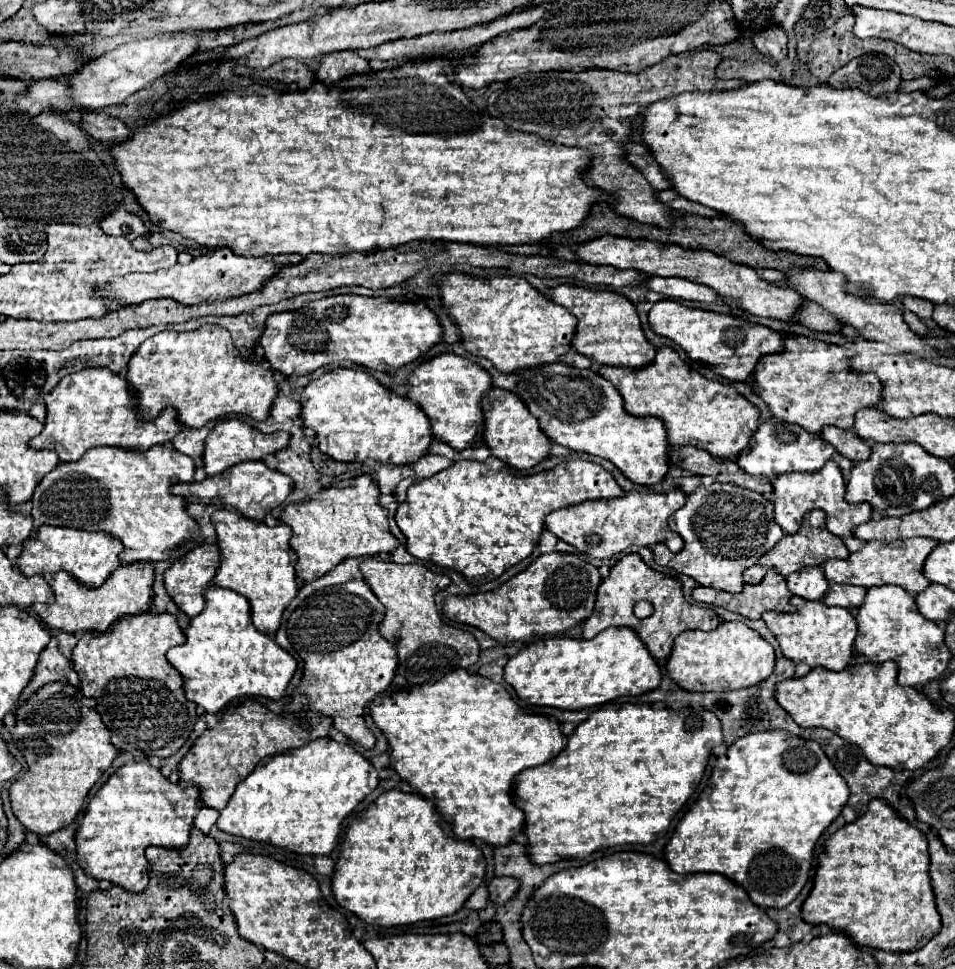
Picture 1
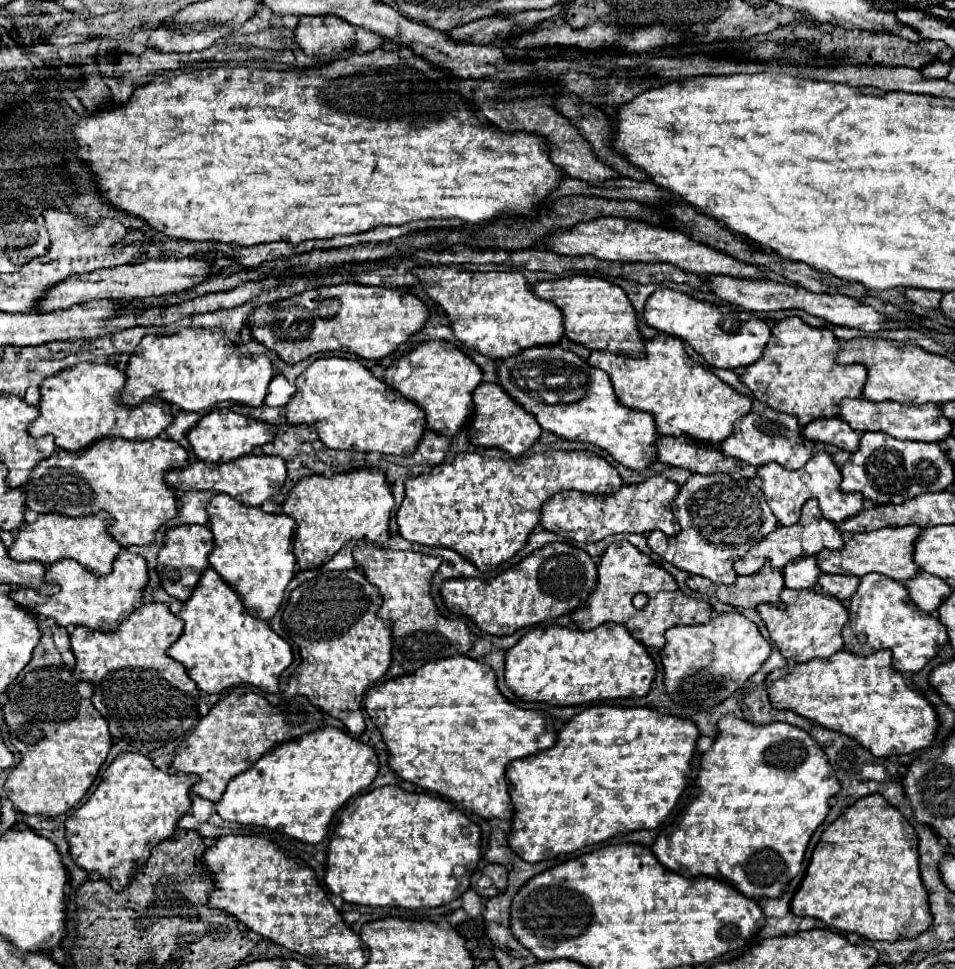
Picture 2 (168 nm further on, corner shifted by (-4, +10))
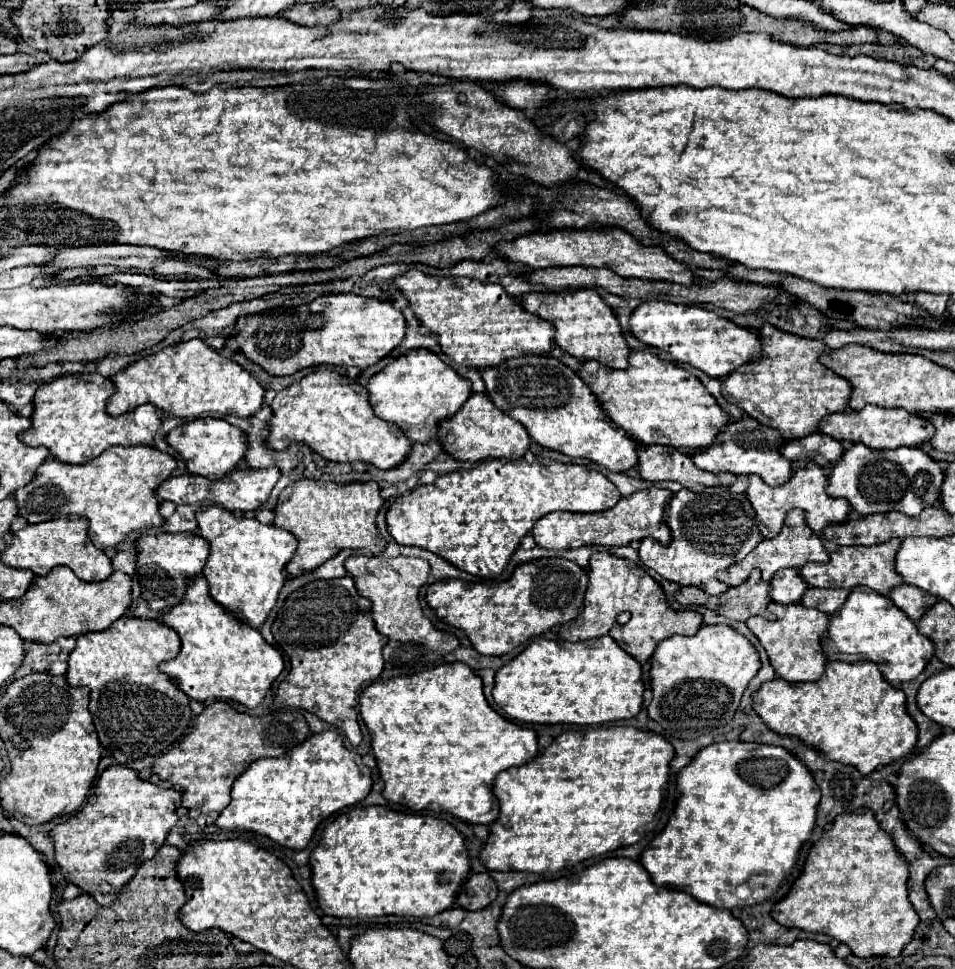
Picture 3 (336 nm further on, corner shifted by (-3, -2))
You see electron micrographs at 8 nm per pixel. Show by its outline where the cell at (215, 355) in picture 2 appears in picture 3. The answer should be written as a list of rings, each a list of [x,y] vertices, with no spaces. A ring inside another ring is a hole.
[[[200,338],[168,346],[152,356],[128,364],[112,378],[112,384],[116,392],[106,406],[110,416],[130,412],[150,402],[156,408],[180,418],[196,418],[208,412],[250,418],[262,406],[266,392],[252,374],[248,374],[230,358],[220,356]]]

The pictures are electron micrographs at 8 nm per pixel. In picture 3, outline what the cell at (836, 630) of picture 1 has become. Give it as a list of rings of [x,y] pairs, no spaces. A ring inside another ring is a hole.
[[[772,602],[768,606],[768,610],[776,616],[774,622],[770,622],[762,616],[752,616],[746,620],[746,626],[764,646],[764,650],[770,658],[770,664],[774,666],[776,676],[780,676],[788,682],[818,680],[822,676],[824,664],[826,664],[826,658],[824,658],[822,646],[820,646],[820,638],[828,628],[828,614],[804,608],[802,604],[782,606],[776,602]]]

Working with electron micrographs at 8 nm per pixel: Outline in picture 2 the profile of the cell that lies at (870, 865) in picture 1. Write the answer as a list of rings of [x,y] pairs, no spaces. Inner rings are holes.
[[[871,794],[863,800],[857,800],[823,832],[813,850],[807,874],[791,900],[791,912],[795,916],[819,918],[833,930],[863,934],[869,940],[895,942],[901,938],[915,938],[927,926],[931,926],[929,896],[921,882],[917,850],[919,836],[915,836],[915,828],[911,828],[905,816],[883,796]]]

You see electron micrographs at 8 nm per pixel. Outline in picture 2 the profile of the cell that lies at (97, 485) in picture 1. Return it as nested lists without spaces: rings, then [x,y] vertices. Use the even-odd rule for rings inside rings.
[[[103,438],[79,452],[55,452],[51,458],[41,460],[31,472],[31,480],[23,486],[27,494],[27,508],[37,514],[57,512],[65,516],[91,516],[105,510],[115,522],[109,526],[111,536],[123,546],[145,546],[155,540],[159,526],[173,520],[179,512],[175,492],[165,484],[167,470],[183,468],[187,464],[187,450],[169,438],[151,440],[125,440],[125,438]]]

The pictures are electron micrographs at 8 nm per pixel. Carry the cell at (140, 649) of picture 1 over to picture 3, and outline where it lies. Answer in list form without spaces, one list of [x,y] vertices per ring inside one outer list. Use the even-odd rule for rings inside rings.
[[[118,618],[108,630],[102,630],[102,632],[88,632],[88,634],[82,634],[76,638],[76,648],[70,652],[70,658],[68,658],[68,672],[66,672],[66,680],[72,684],[72,686],[88,686],[90,688],[90,714],[92,714],[92,722],[98,730],[98,738],[100,738],[100,744],[112,752],[114,760],[118,764],[126,764],[126,762],[132,762],[132,760],[140,760],[140,758],[146,758],[146,756],[162,756],[164,752],[168,752],[174,744],[178,744],[184,734],[190,730],[190,724],[192,724],[192,710],[190,710],[190,700],[188,696],[162,672],[158,672],[158,664],[164,662],[164,660],[170,660],[172,656],[176,656],[180,652],[180,638],[178,634],[168,628],[166,624],[158,622],[158,620],[140,620],[140,618]]]

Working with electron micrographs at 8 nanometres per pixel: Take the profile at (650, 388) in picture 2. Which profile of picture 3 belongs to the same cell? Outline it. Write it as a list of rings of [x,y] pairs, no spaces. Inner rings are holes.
[[[648,350],[632,352],[626,370],[612,370],[596,360],[584,360],[578,376],[592,390],[606,416],[642,444],[662,444],[692,454],[712,444],[722,424],[730,420],[698,378]]]

